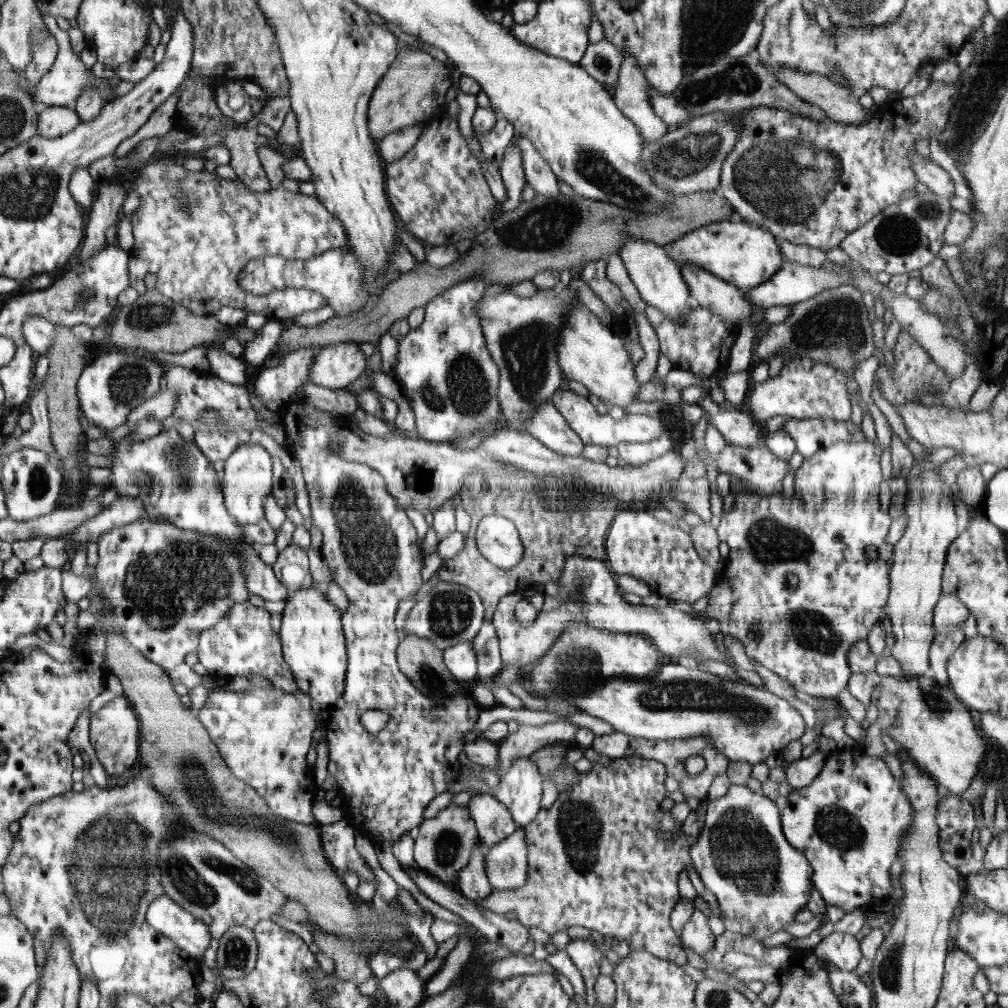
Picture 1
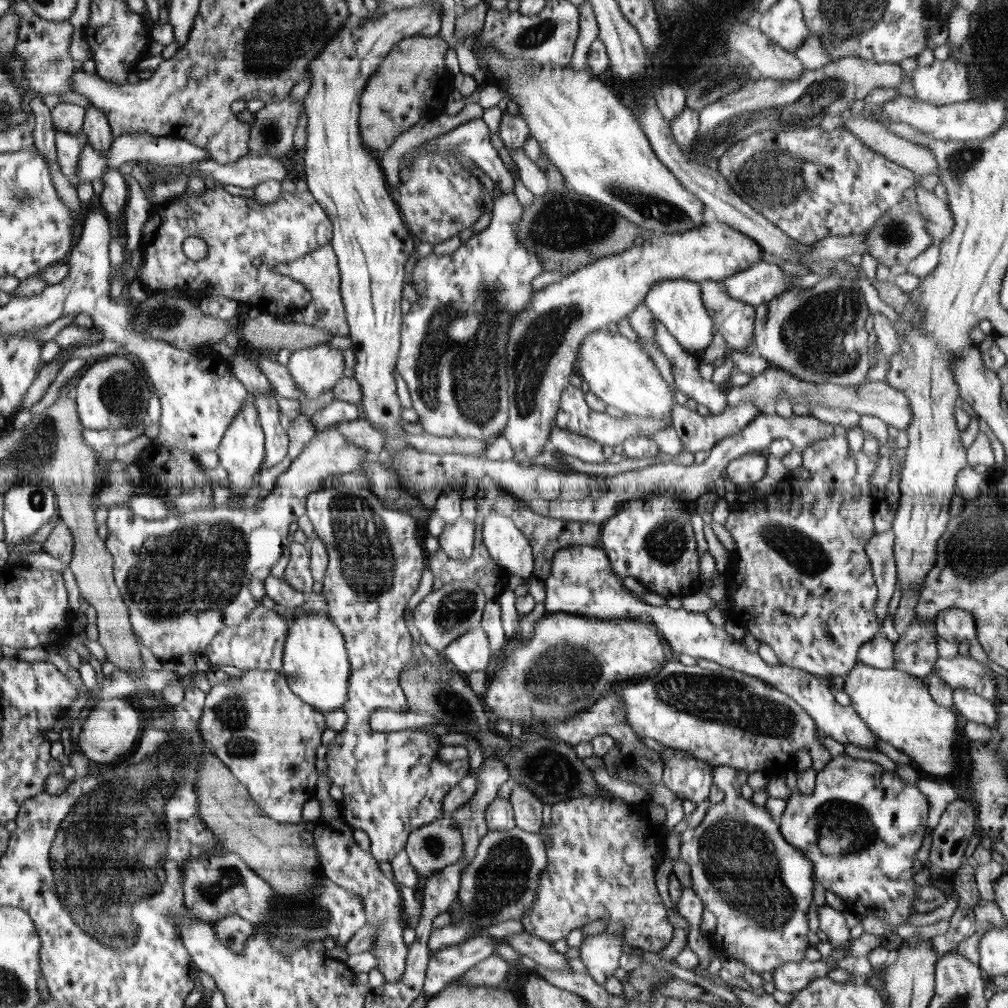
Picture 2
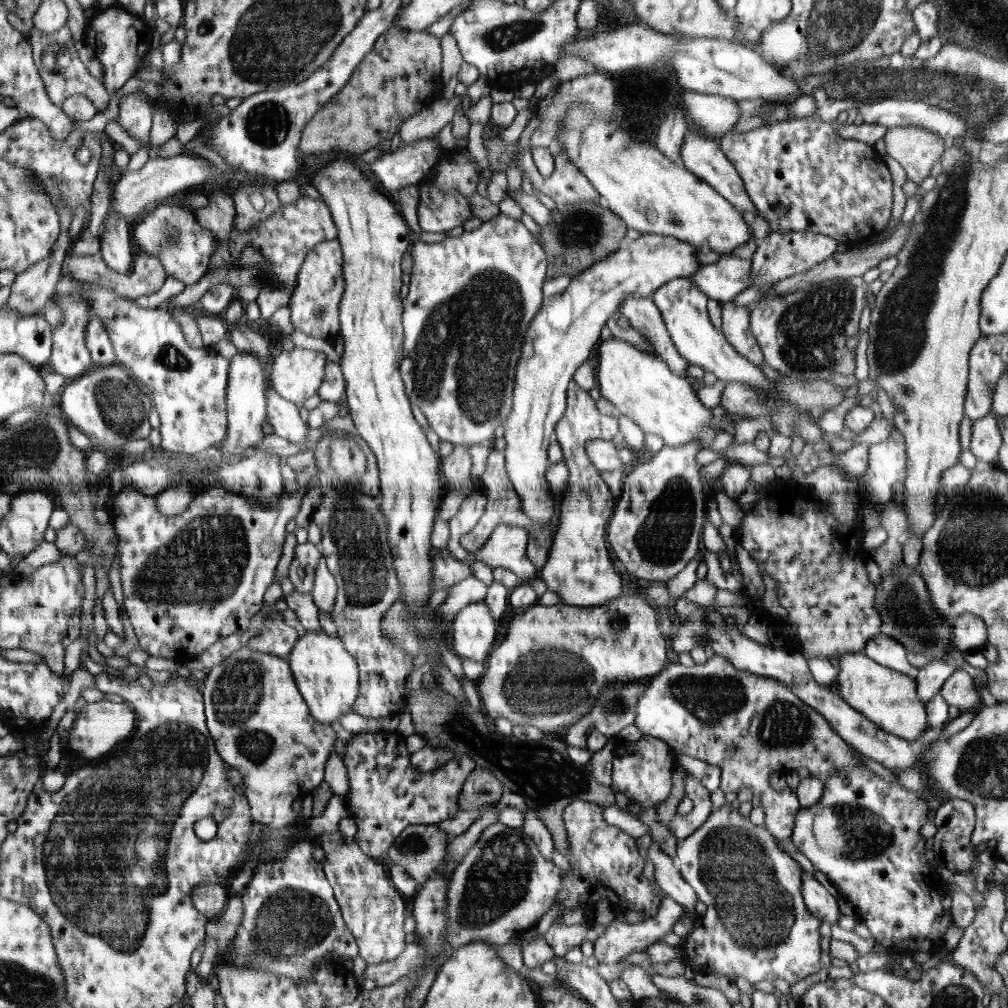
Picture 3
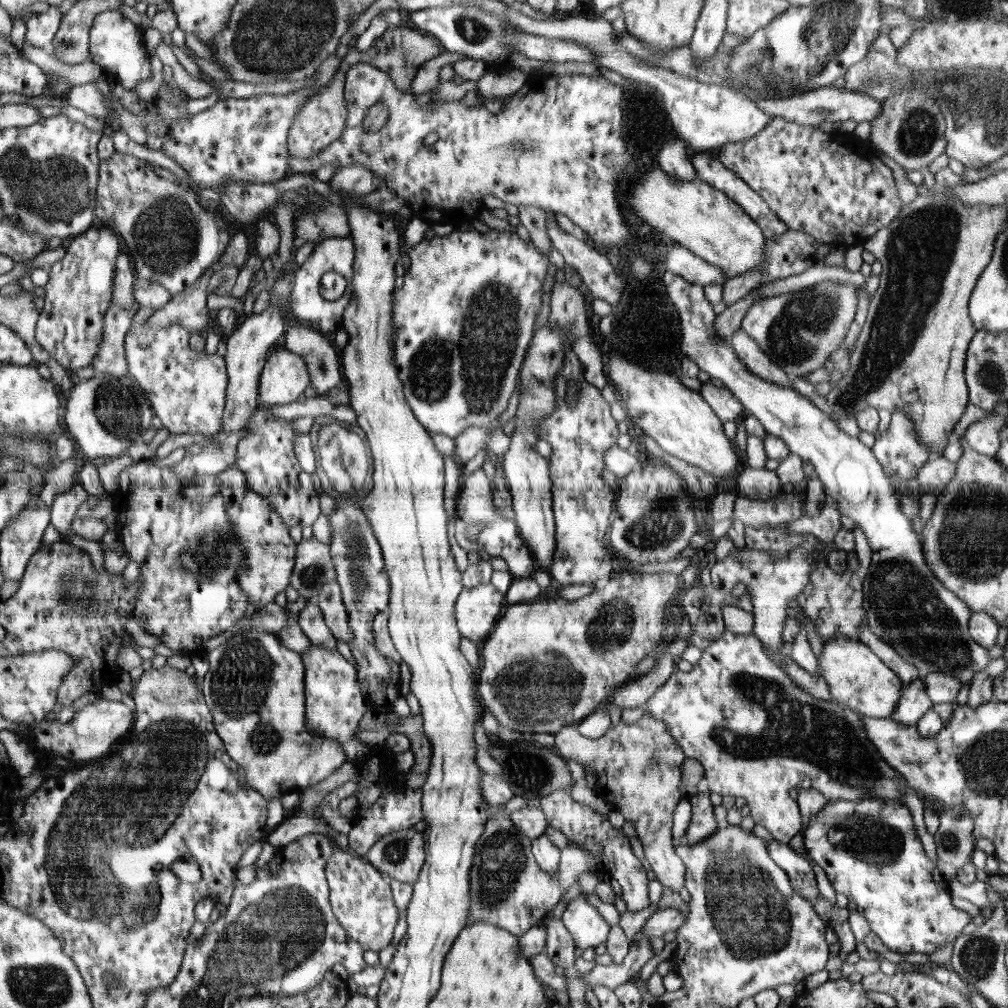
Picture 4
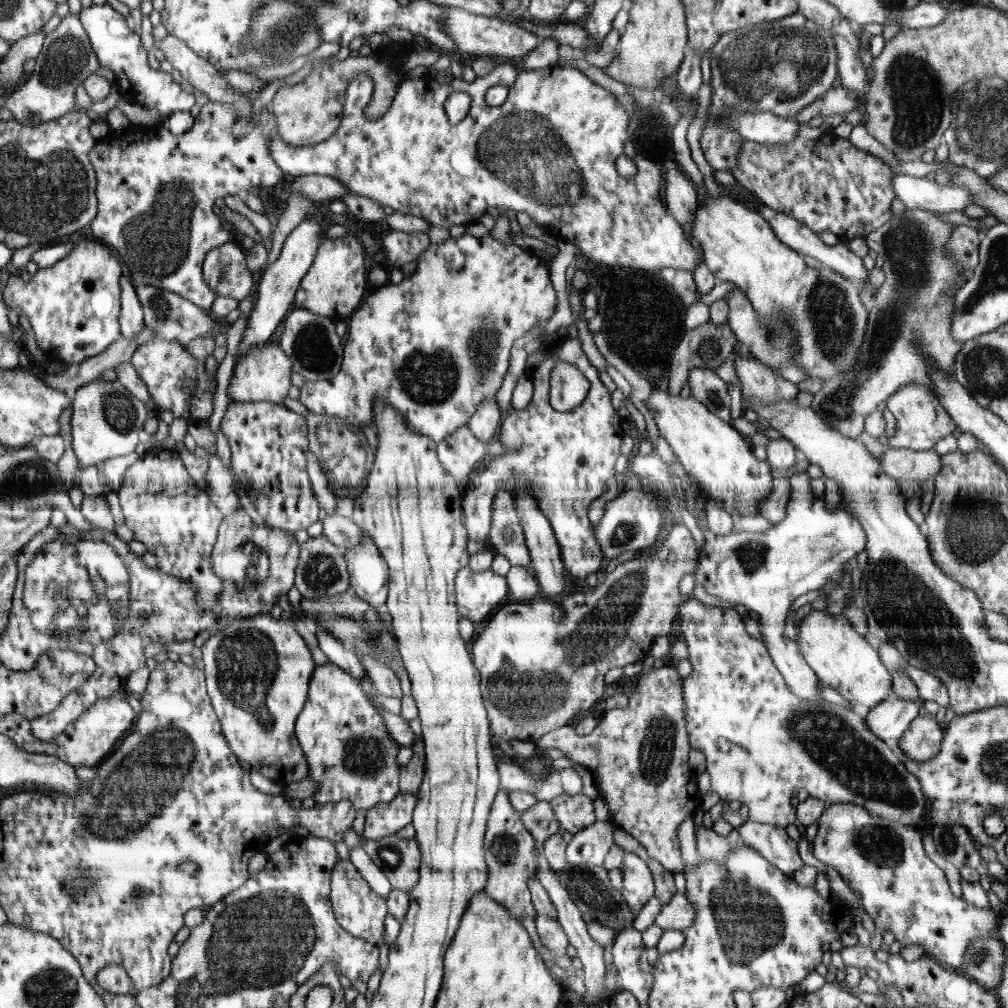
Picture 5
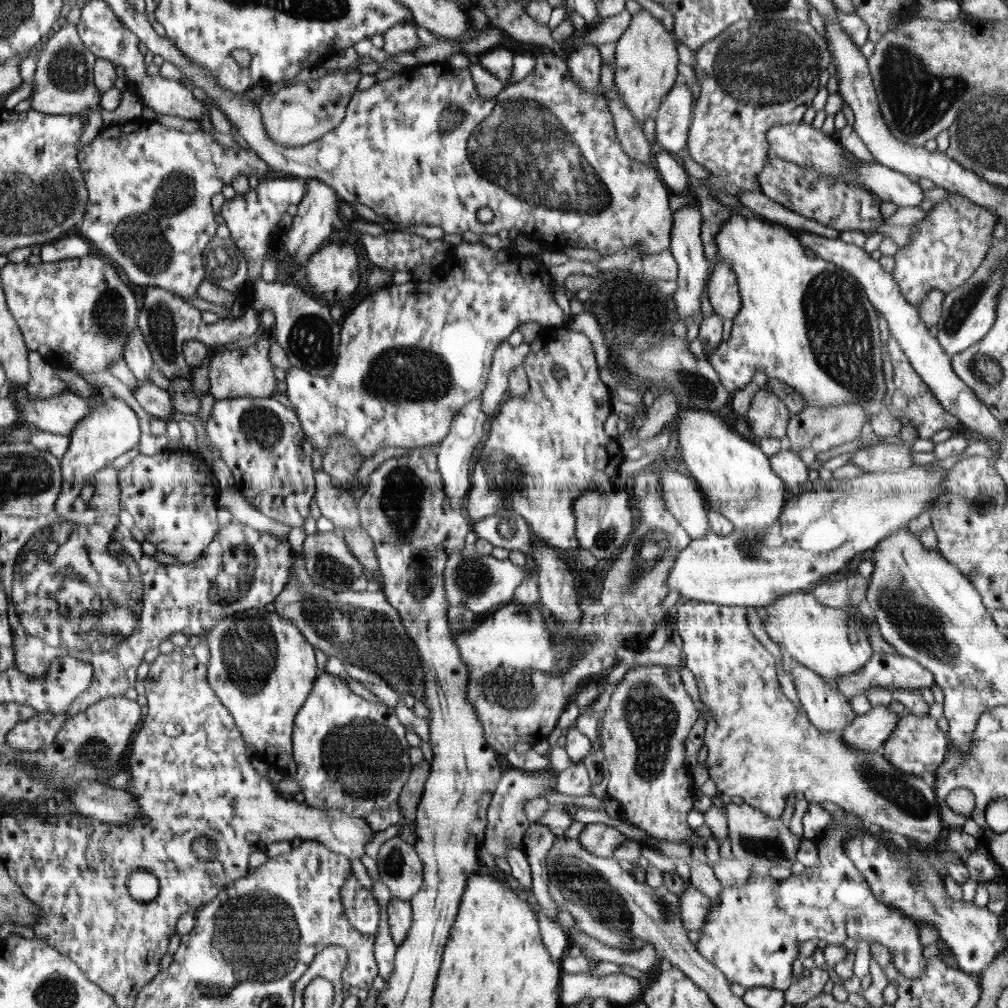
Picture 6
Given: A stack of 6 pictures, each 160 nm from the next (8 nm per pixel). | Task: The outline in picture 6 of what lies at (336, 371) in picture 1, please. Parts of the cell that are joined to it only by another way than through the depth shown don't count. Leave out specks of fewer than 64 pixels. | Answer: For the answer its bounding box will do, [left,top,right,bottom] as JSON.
[207,334,276,401]

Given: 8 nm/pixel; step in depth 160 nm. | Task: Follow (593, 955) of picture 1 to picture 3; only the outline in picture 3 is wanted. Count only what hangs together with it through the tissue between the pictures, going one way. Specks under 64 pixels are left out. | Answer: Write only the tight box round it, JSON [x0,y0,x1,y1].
[593,895,685,964]

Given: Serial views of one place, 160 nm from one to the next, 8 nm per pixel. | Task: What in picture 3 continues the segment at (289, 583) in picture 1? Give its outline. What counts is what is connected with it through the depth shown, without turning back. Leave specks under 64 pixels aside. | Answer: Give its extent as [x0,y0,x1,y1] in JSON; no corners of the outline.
[289,541,321,593]

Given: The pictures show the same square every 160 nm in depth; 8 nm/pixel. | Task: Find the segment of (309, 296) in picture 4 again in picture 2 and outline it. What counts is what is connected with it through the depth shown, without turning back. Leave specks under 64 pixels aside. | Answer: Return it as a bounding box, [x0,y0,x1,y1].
[274,244,350,336]

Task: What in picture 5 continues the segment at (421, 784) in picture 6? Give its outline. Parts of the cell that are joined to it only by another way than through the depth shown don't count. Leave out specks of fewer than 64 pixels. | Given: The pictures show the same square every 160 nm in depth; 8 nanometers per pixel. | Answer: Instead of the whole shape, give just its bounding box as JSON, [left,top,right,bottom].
[398,736,426,794]

